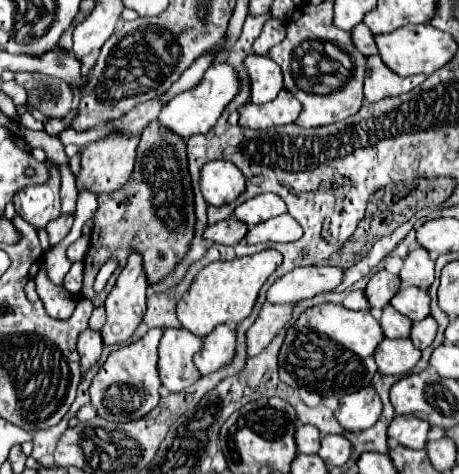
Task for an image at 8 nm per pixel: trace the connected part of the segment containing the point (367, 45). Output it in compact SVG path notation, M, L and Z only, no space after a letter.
M359 24L357 28L353 28L351 34L353 34L353 42L355 42L355 46L359 48L359 52L363 52L365 56L379 54L379 52L377 52L375 38L373 38L373 32L371 32L365 24Z

